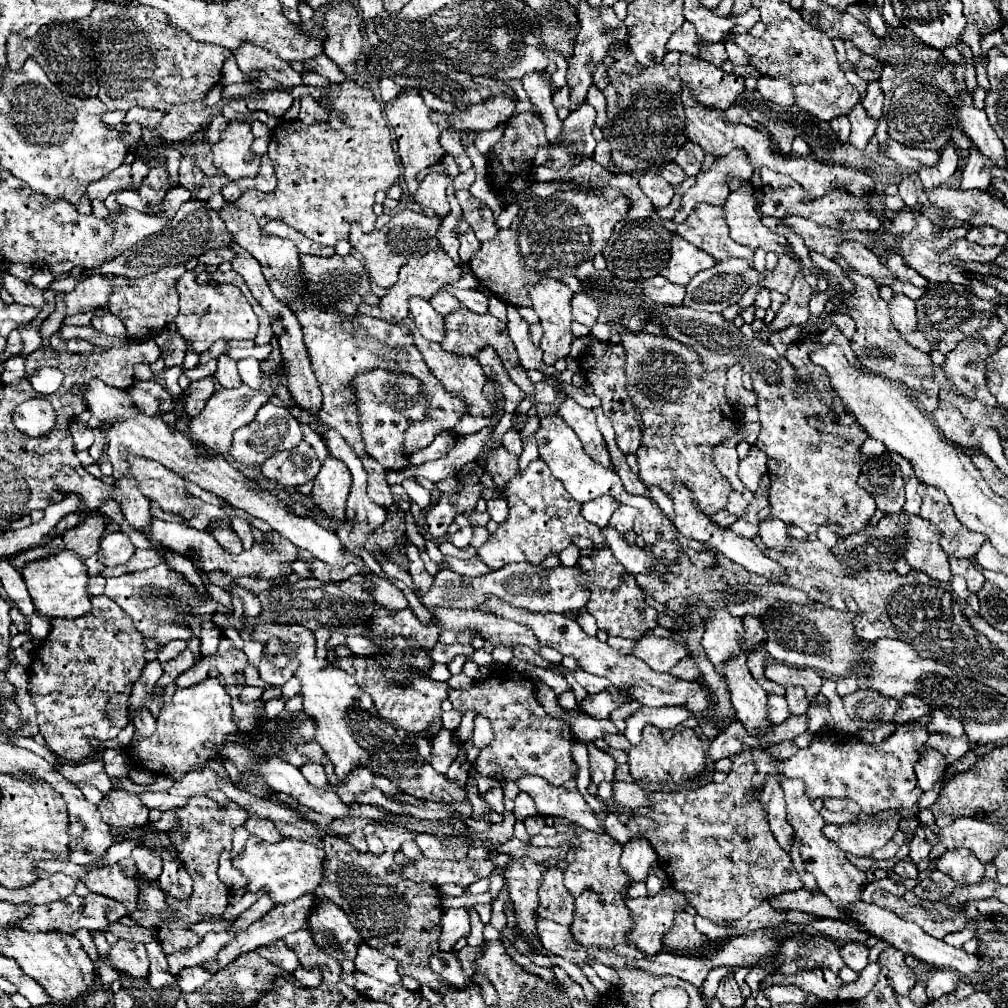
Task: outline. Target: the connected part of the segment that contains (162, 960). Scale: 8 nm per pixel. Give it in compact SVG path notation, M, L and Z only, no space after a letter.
M150 941L146 943L146 951L150 957L150 975L148 975L148 983L154 989L160 989L164 985L174 983L174 977L168 973L168 961L166 961L166 953L162 951L158 941Z

